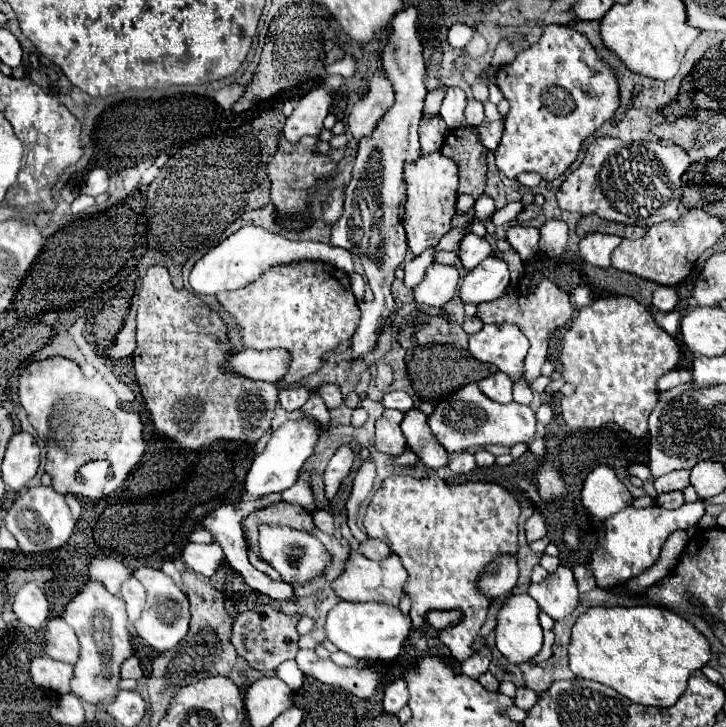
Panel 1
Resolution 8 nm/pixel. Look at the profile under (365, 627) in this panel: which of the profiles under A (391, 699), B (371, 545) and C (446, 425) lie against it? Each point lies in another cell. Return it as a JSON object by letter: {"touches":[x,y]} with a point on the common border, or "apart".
{"A":"apart","B":"apart","C":"apart"}

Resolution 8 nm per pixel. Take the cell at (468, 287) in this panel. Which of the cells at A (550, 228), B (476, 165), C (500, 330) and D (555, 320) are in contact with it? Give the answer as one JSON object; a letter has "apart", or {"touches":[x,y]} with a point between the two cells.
{"A":"apart","B":"apart","C":"apart","D":{"touches":[491,300]}}

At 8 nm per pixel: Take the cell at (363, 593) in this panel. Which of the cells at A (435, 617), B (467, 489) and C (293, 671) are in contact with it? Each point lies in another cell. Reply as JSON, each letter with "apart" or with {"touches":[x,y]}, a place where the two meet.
{"A":"apart","B":{"touches":[403,567]},"C":"apart"}

